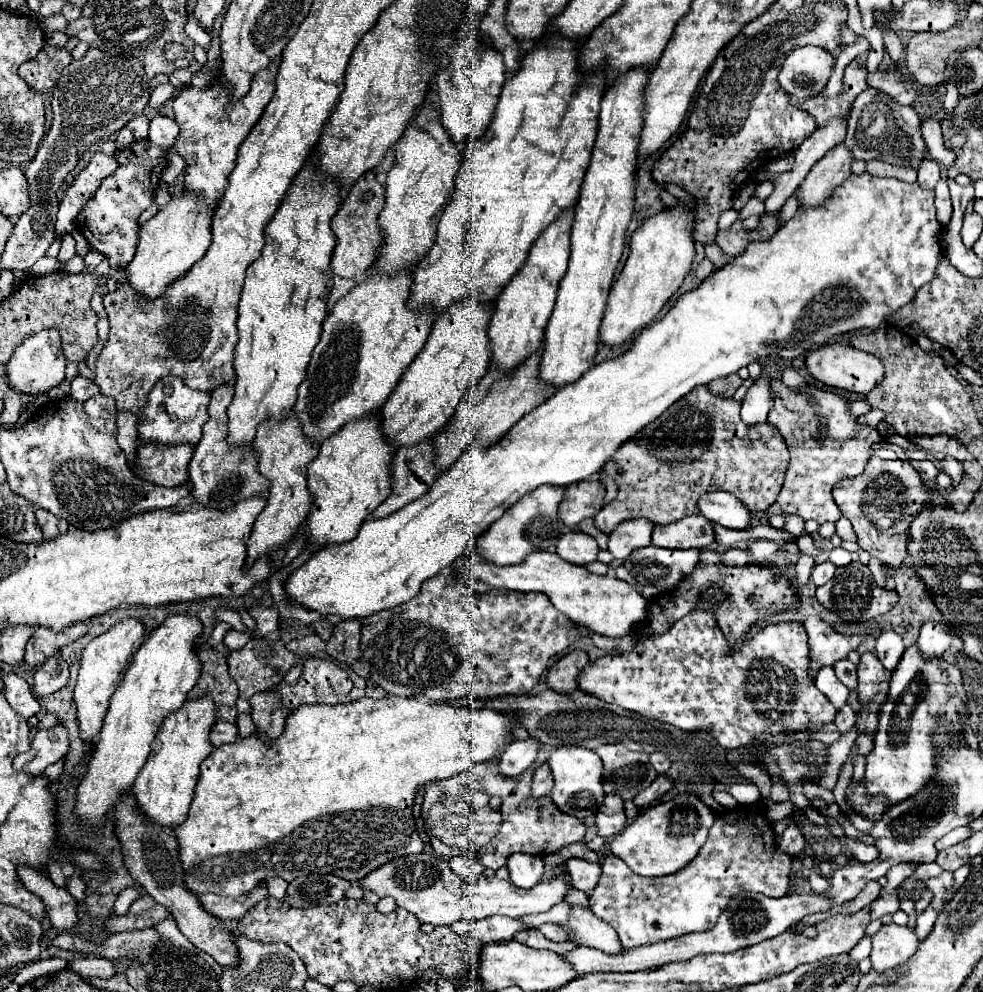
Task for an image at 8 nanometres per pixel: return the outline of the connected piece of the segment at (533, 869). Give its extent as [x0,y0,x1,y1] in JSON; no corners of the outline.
[507,854,543,888]

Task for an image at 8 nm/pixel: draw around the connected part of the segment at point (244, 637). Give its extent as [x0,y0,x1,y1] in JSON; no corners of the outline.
[223,629,258,651]

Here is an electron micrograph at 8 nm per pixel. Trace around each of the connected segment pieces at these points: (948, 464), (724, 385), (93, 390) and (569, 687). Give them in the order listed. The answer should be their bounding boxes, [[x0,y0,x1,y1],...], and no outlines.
[[941,458,963,486],[709,374,743,398],[71,376,99,402],[547,650,589,694]]

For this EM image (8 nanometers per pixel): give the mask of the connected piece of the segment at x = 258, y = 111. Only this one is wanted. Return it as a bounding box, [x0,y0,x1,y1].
[173,60,279,210]

